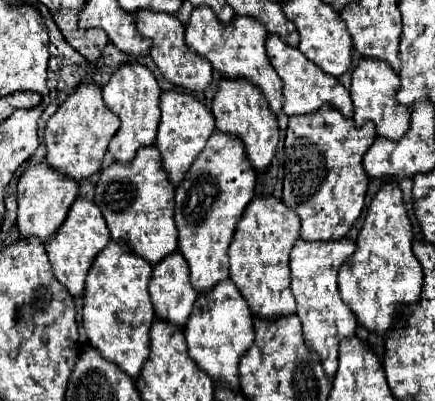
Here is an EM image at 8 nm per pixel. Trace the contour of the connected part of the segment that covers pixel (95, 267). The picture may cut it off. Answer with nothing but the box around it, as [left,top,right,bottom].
[82,242,154,380]

